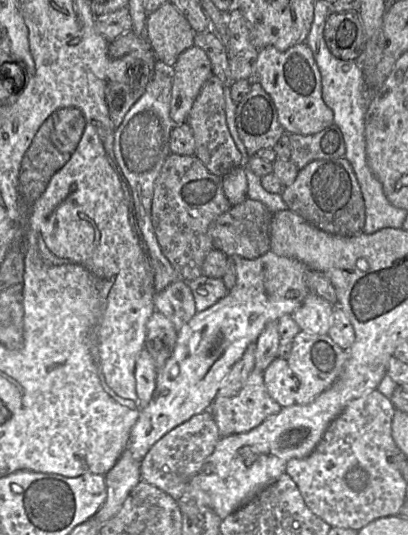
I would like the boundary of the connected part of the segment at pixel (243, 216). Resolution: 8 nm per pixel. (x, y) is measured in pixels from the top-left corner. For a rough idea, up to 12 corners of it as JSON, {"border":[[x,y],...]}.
{"border":[[250,198],[209,226],[214,249],[250,260],[271,251],[273,214]]}

